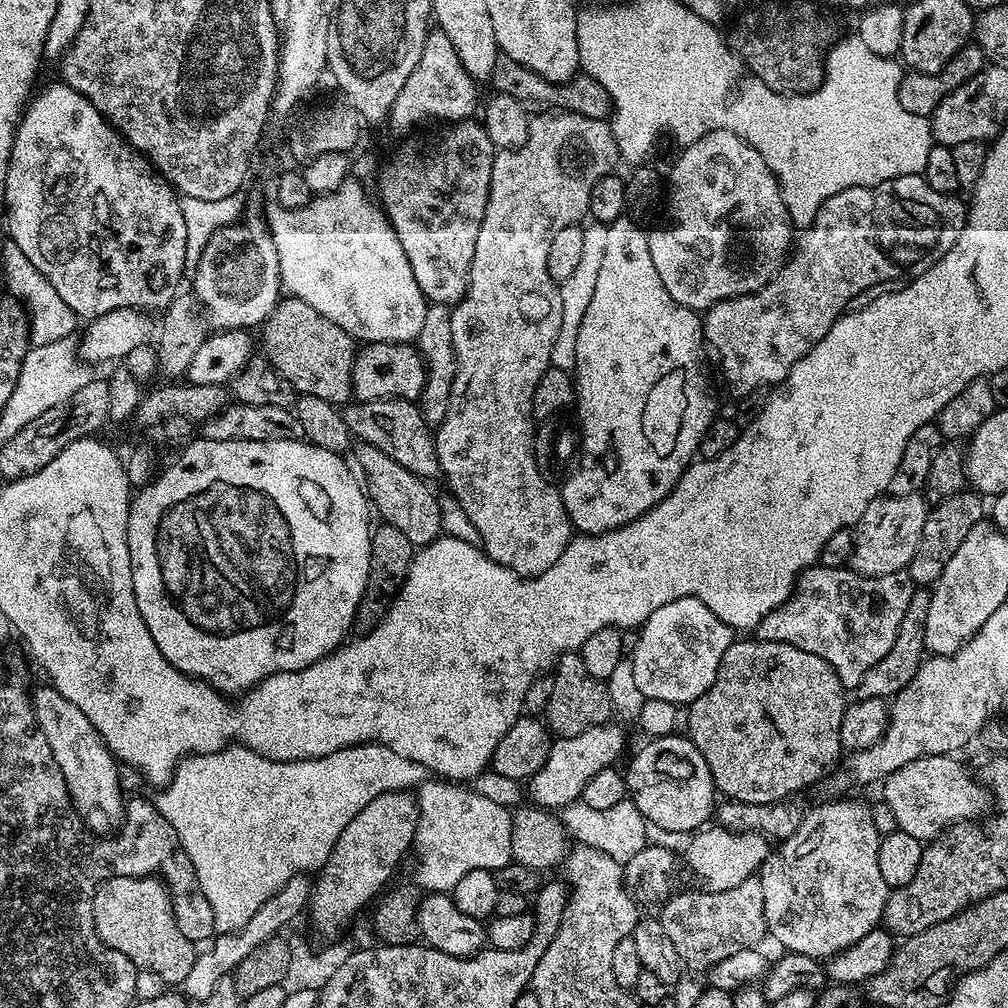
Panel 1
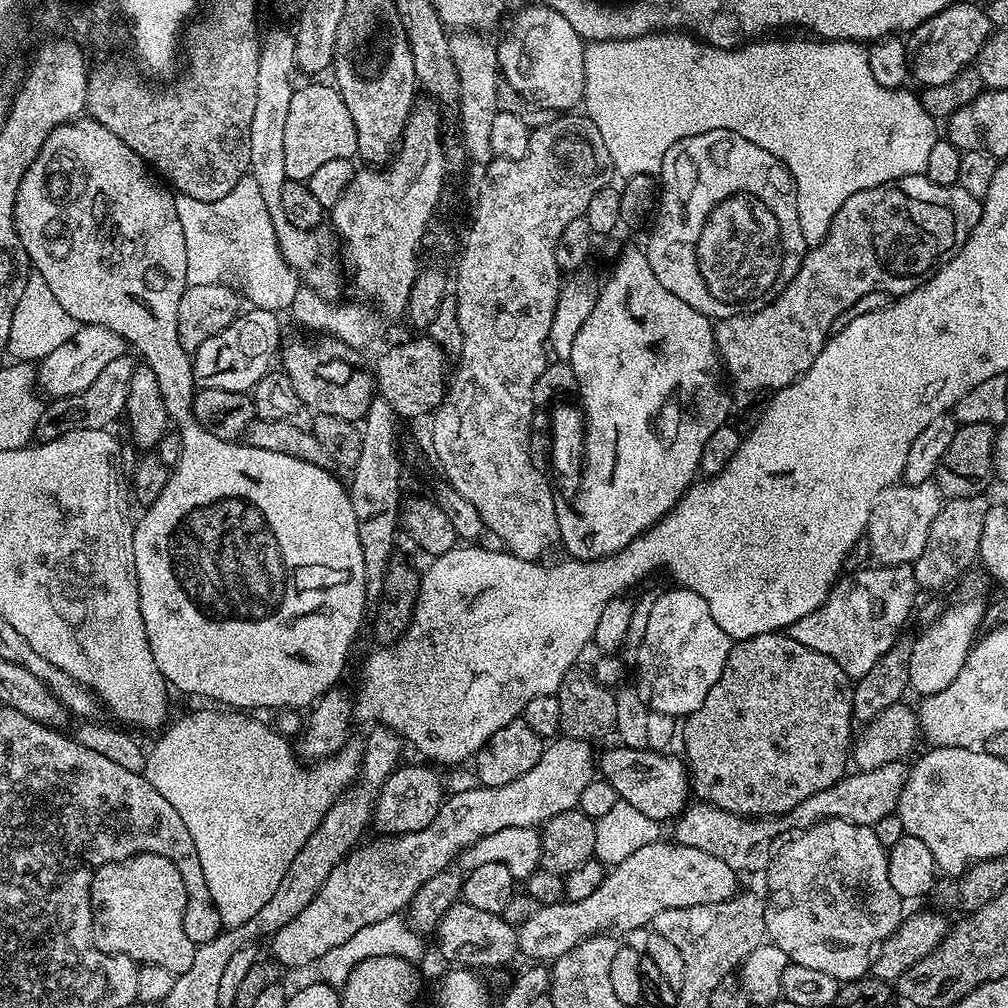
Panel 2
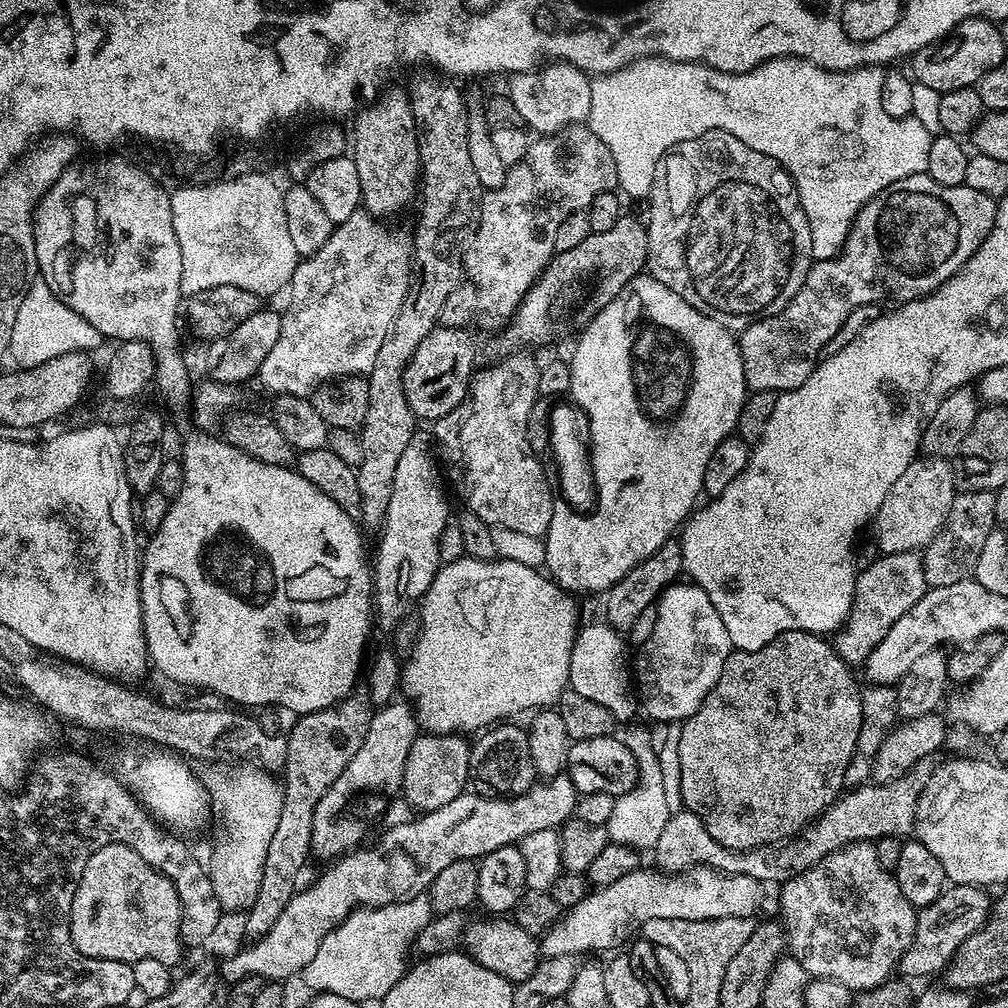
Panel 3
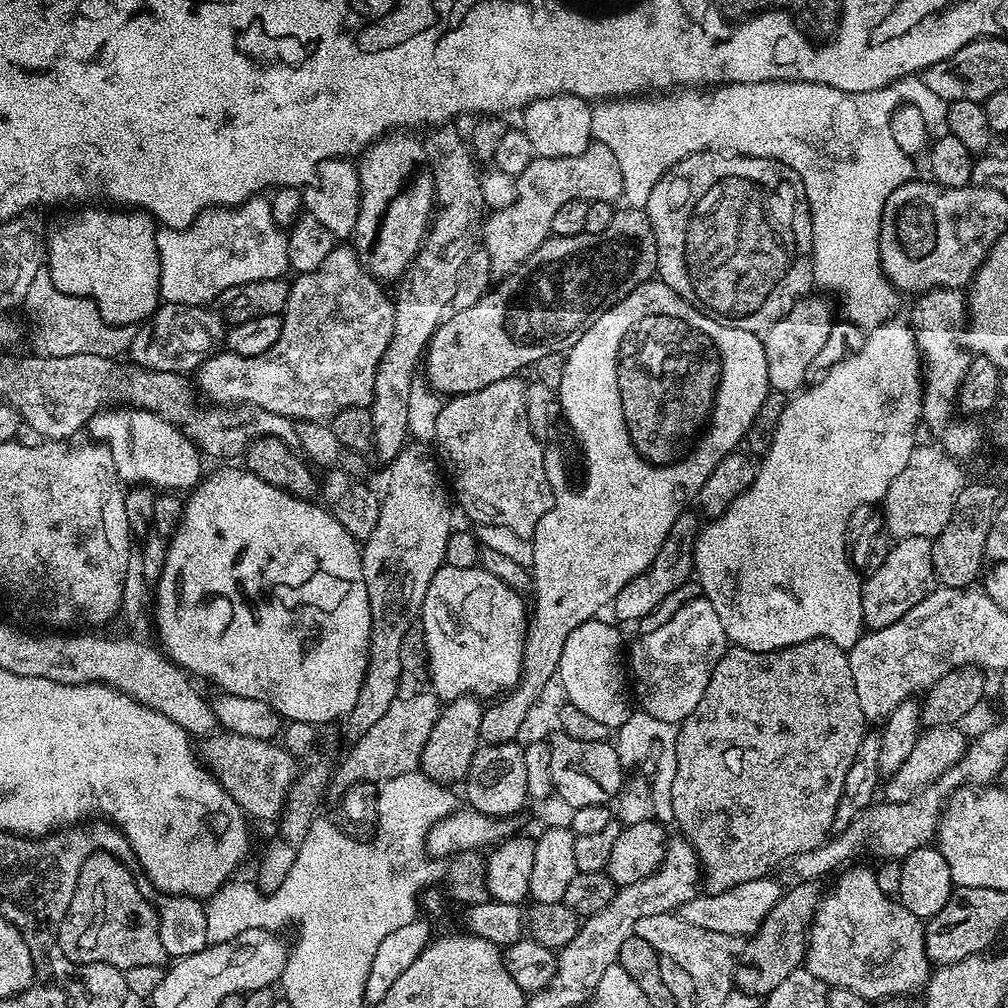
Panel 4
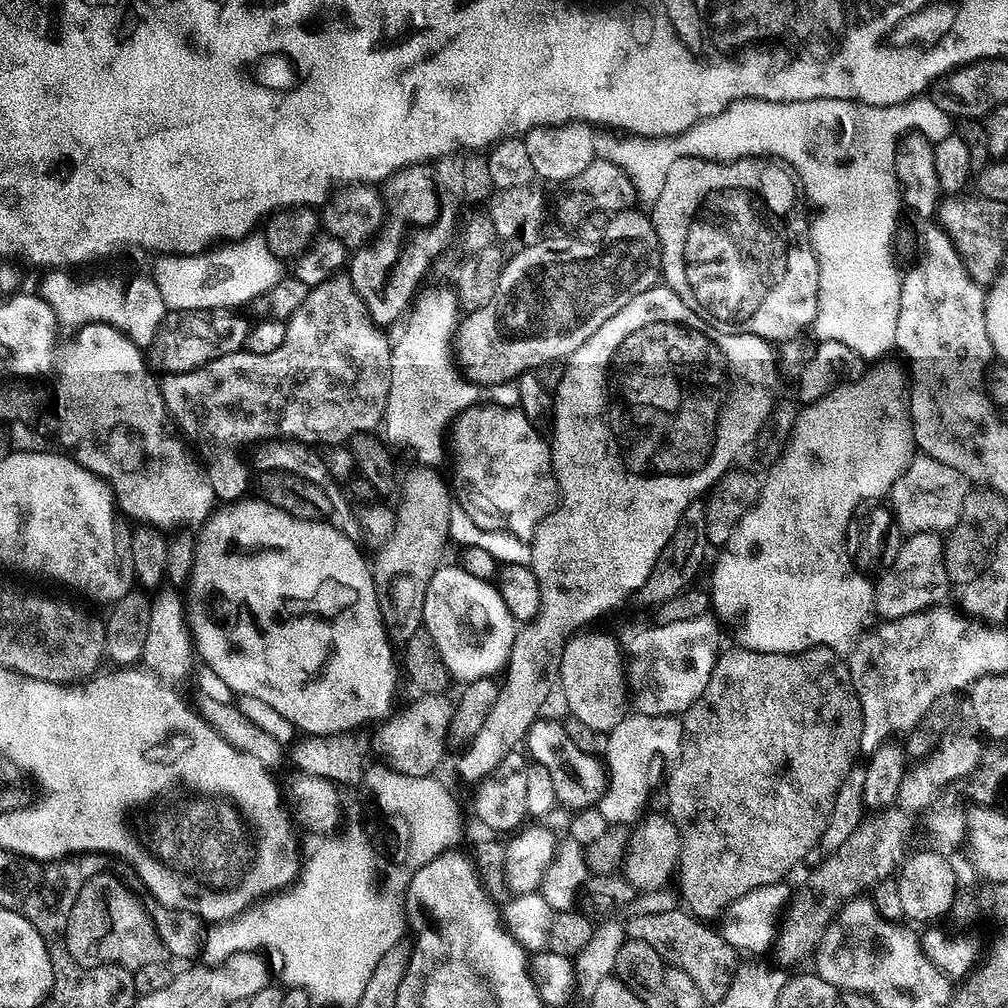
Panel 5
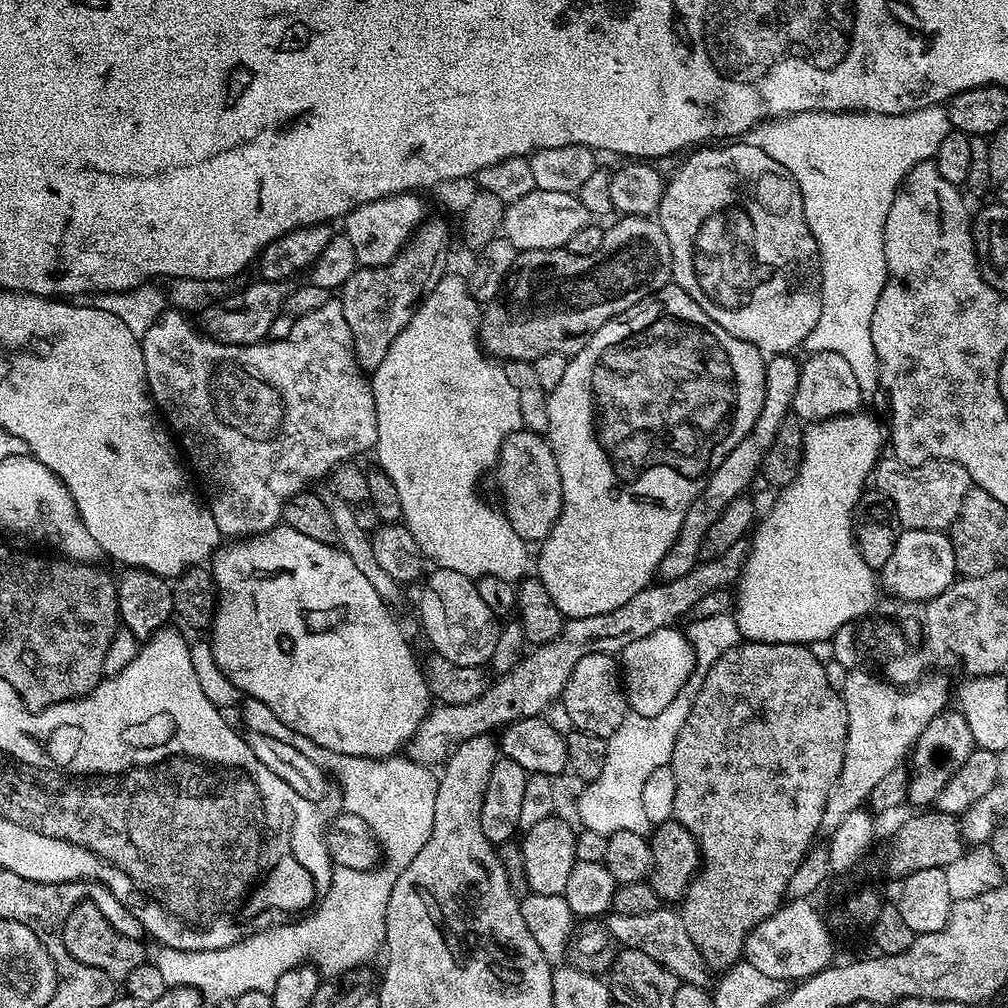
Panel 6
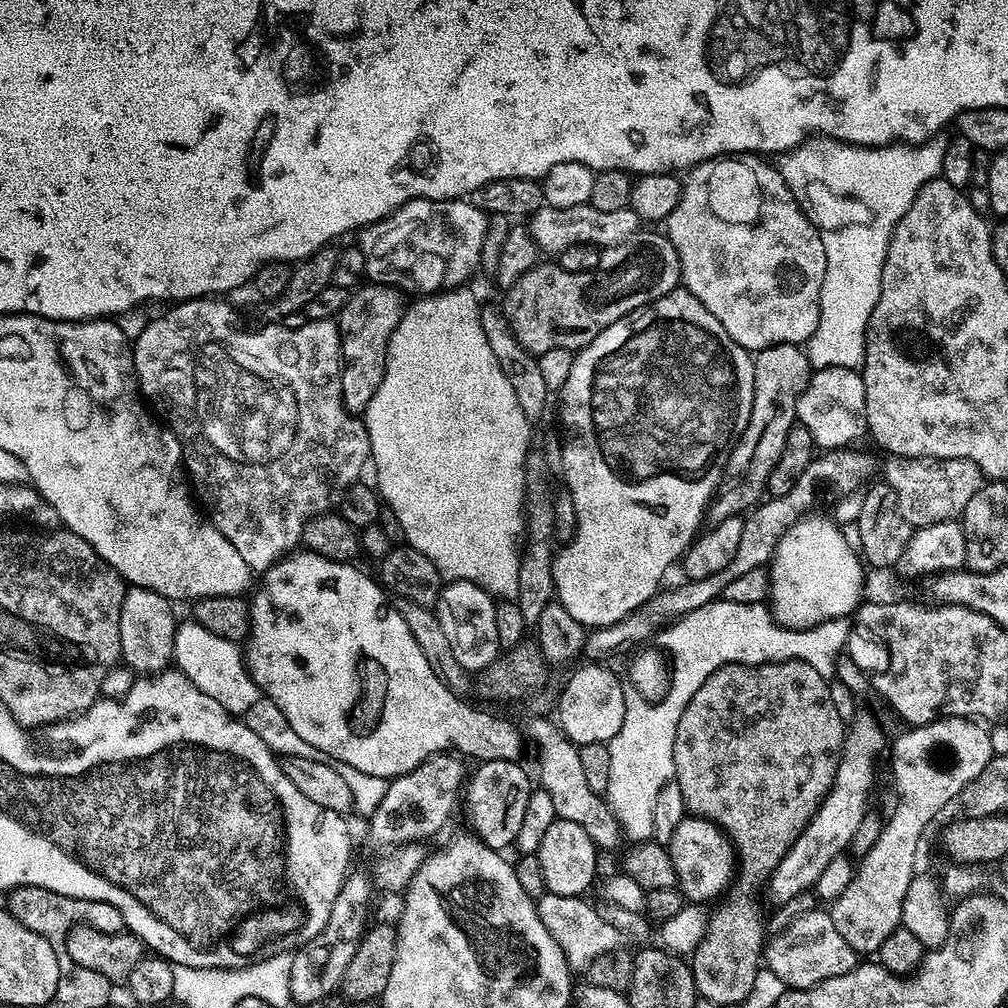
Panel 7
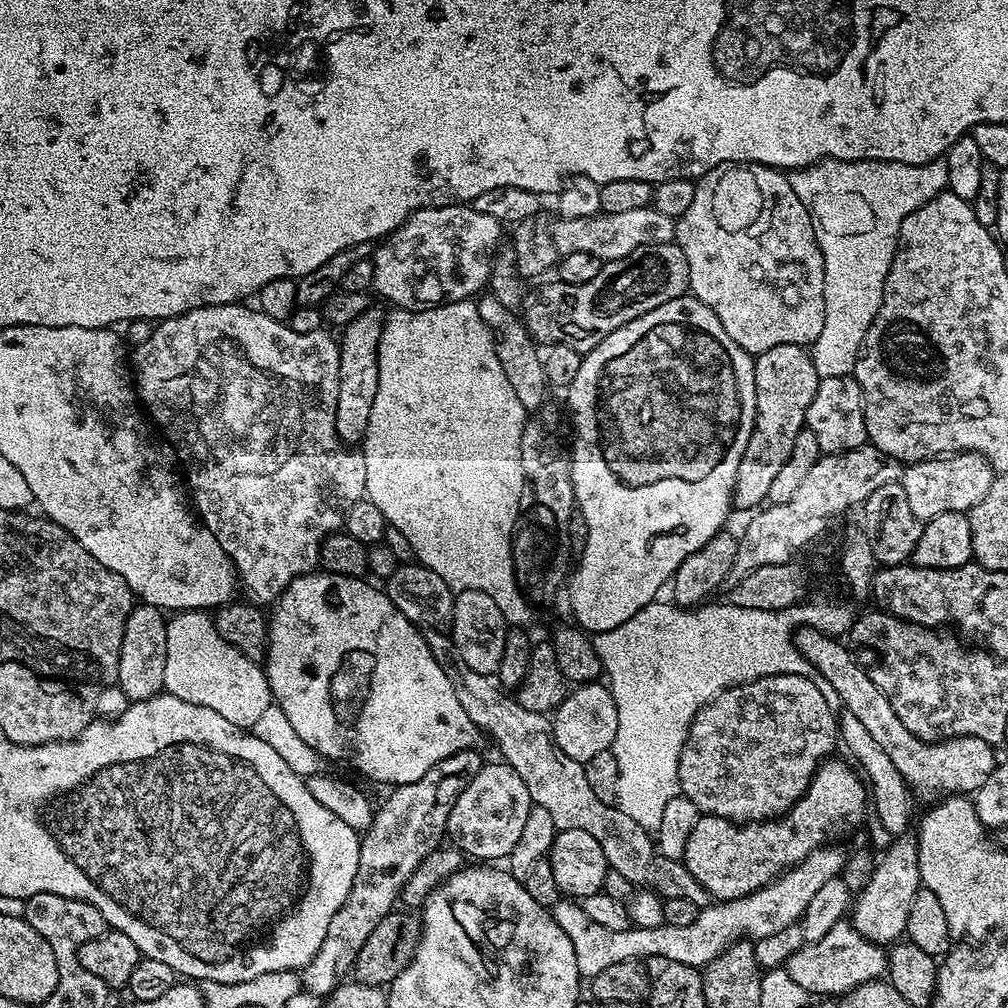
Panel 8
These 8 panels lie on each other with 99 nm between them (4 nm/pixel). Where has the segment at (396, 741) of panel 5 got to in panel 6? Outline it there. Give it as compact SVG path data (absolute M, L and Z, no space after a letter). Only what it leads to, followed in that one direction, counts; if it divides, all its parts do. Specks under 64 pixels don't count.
M739 540L730 546L730 550L726 550L726 554L713 560L701 559L696 568L690 570L690 574L682 574L682 578L653 582L647 588L638 590L638 594L634 594L630 602L622 602L618 610L610 610L606 614L590 614L590 618L565 619L562 634L558 634L554 642L546 642L529 651L516 663L514 670L493 679L482 698L473 704L462 706L437 703L429 710L416 733L408 739L407 758L419 764L440 766L463 740L491 733L491 728L503 729L516 720L544 716L547 708L561 699L564 687L582 658L595 652L619 654L623 648L630 646L630 642L638 642L638 638L646 638L646 634L654 634L654 630L673 627L680 622L676 620L691 613L692 607L705 594L735 585L740 579L747 556L748 544Z

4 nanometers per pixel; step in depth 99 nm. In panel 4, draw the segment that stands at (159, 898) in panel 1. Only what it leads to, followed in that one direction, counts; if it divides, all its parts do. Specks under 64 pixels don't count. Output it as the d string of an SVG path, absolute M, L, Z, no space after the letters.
M103 850L86 858L78 874L78 886L74 886L74 898L71 899L56 934L62 954L66 954L66 958L70 958L70 962L75 964L109 964L121 970L130 966L167 965L168 948L160 937L160 920L156 917L151 902L144 897L143 890L136 885L131 870L120 858L119 855Z

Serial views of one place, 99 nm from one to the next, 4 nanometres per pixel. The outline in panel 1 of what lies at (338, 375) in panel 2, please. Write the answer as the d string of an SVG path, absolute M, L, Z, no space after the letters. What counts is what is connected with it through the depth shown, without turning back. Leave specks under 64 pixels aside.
M285 295L276 301L274 310L264 319L262 331L267 363L290 382L297 394L322 398L337 406L353 399L352 366L358 351L357 341L346 334L346 330L334 326L330 318L318 314L314 306L296 296Z

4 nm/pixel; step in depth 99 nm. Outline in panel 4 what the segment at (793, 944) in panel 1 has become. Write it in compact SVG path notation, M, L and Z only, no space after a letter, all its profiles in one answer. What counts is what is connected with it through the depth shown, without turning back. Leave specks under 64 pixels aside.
M845 867L835 877L837 880L833 882L832 889L821 895L815 921L808 930L808 972L831 987L855 990L862 994L865 1002L919 993L927 985L930 975L930 961L924 949L925 921L910 914L899 899L887 896L878 886L878 878L871 867L852 867Z

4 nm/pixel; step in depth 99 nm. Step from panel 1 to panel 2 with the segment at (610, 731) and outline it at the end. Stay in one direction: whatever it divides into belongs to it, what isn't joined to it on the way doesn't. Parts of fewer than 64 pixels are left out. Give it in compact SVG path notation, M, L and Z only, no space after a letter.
M561 735L545 747L542 758L538 758L538 762L534 762L533 768L526 770L522 778L514 778L514 782L506 782L506 786L501 788L478 786L474 790L452 792L441 804L434 822L430 822L426 830L388 834L383 838L376 838L380 840L374 841L373 844L364 842L353 848L344 857L343 862L332 871L330 878L326 878L314 902L310 902L310 906L306 906L302 914L295 915L290 922L286 922L286 926L282 926L282 930L278 930L276 935L271 937L270 944L272 944L273 952L271 955L276 963L285 969L304 968L307 964L315 965L328 950L342 945L364 926L370 926L371 923L403 913L407 909L410 898L418 890L418 886L422 886L422 882L430 882L430 878L445 871L451 865L448 863L451 860L453 863L460 853L474 842L510 826L519 828L543 826L550 818L554 818L554 814L562 814L566 810L577 807L579 799L582 798L582 790L586 789L586 786L590 785L594 779L592 748L593 745L587 740Z

